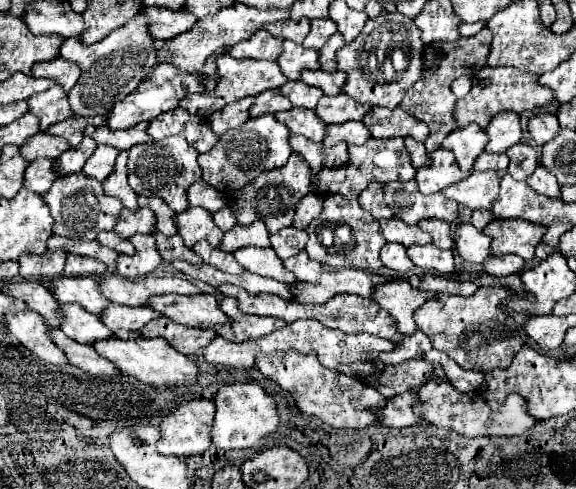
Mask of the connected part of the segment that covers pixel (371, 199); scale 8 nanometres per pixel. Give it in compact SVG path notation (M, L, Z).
M373 182L369 188L365 188L359 196L359 204L363 210L367 210L373 218L381 220L381 218L391 218L393 212L387 208L387 204L383 202L383 184Z

